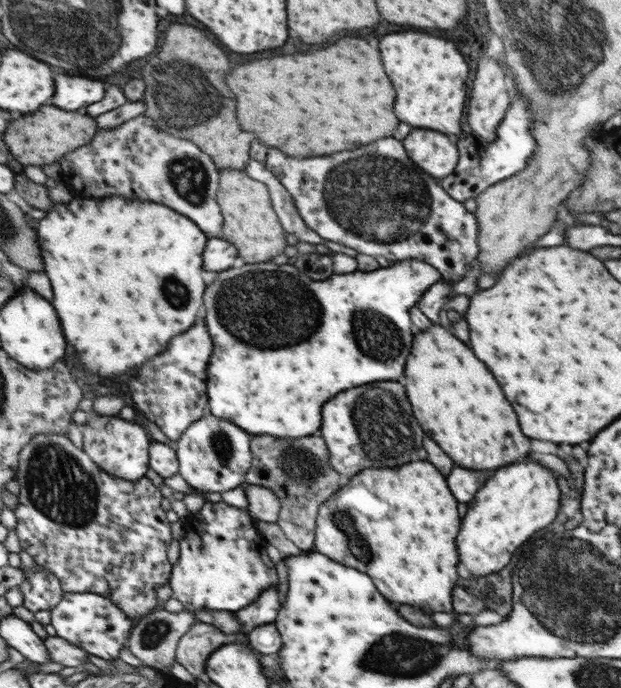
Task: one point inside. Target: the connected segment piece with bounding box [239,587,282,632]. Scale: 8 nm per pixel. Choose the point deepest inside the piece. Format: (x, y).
(267, 608)

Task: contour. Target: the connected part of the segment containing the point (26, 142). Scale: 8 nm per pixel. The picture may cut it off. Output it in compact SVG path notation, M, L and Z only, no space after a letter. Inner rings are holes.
M43 106L41 110L33 112L33 114L27 114L19 120L13 122L13 126L9 126L9 134L5 134L5 142L9 142L9 148L14 154L15 159L23 166L45 166L45 164L53 164L59 162L65 154L75 150L75 148L81 148L81 146L88 145L96 136L100 128L96 117L85 116L85 114L79 114L79 112L69 112L69 110L61 110L59 106Z

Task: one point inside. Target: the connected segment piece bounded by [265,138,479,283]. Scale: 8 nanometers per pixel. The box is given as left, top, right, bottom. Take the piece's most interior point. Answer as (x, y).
(417, 219)

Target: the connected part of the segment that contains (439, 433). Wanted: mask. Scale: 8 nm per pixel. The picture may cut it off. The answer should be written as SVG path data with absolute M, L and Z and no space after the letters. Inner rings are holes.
M439 324L417 331L417 338L413 338L413 354L409 354L409 366L405 366L405 390L409 390L417 422L429 430L429 438L457 466L489 470L527 454L529 440L519 432L517 418L491 372Z

